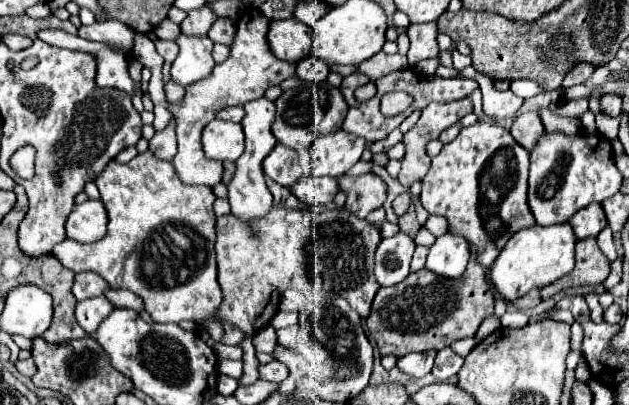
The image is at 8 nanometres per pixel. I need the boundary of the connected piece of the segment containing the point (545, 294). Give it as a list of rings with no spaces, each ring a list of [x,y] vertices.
[[[593,237],[577,241],[575,247],[575,269],[565,277],[549,283],[541,289],[541,299],[549,299],[565,287],[577,285],[601,285],[609,275],[609,259],[605,259],[603,251],[597,247]]]

